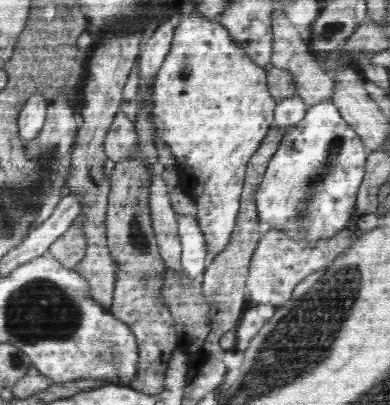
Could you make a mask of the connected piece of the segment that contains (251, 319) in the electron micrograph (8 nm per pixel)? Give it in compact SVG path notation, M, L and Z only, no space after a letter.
M248 303L244 309L240 323L236 327L236 346L234 351L244 353L250 340L258 335L260 328L276 314L277 306L272 304Z

